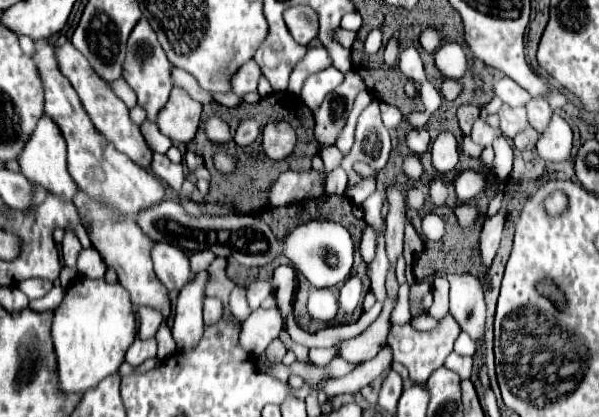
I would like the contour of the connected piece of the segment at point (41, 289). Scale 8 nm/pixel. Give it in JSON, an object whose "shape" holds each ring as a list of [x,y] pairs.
{"shape":[[[29,278],[29,280],[19,282],[19,290],[25,292],[29,296],[29,300],[35,300],[35,298],[45,296],[51,288],[53,288],[53,282],[43,280],[43,278]]]}

